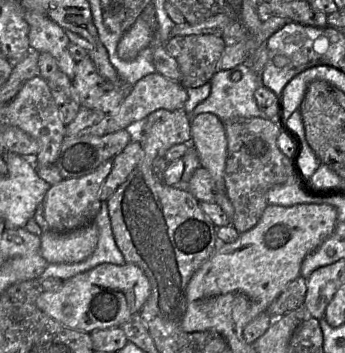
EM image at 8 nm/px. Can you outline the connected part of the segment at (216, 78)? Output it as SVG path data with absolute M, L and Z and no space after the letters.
M245 63L231 70L220 70L216 72L209 83L211 87L210 95L189 114L188 119L190 122L201 113L212 113L223 123L235 117L266 118L254 98L255 90L259 86L264 85L261 83L260 76L254 73Z

